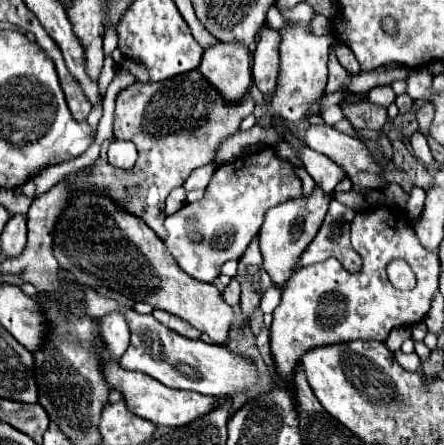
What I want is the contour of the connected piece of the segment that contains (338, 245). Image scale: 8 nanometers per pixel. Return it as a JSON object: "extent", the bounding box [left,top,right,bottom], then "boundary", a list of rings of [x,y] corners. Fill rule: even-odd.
{"extent":[296,199,360,271],"boundary":[[[332,199],[326,219],[318,235],[314,237],[314,243],[310,243],[300,255],[296,267],[306,267],[328,257],[336,257],[348,271],[356,271],[360,267],[360,257],[350,245],[350,221],[354,219],[354,215],[356,209],[344,207],[342,203]]]}

